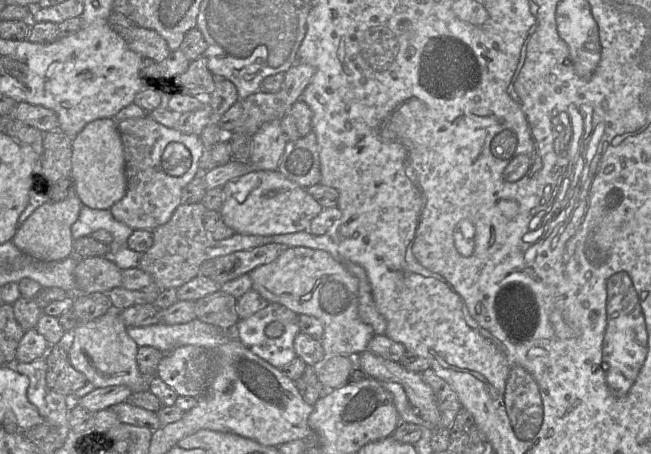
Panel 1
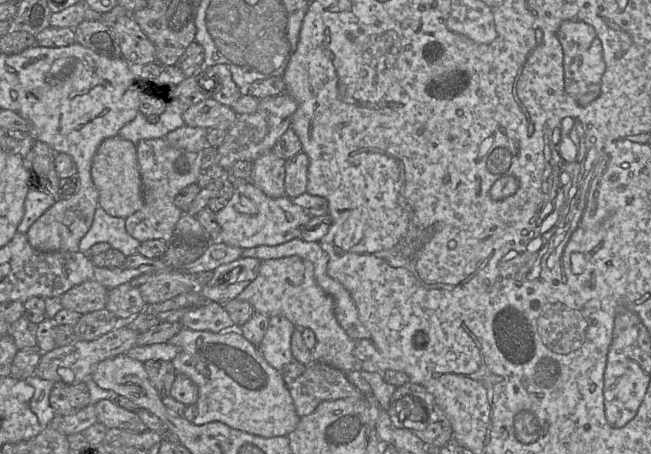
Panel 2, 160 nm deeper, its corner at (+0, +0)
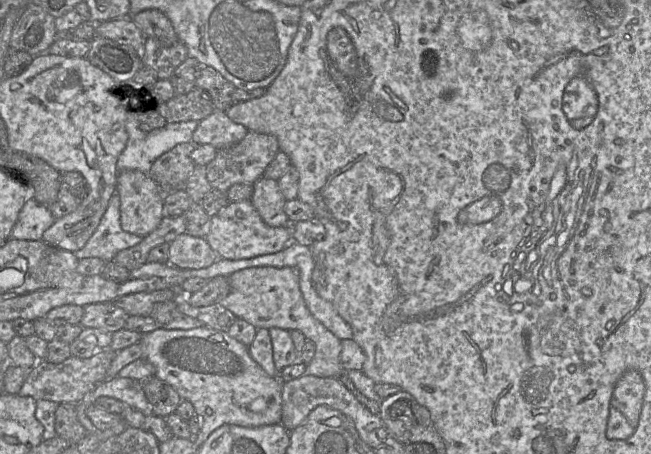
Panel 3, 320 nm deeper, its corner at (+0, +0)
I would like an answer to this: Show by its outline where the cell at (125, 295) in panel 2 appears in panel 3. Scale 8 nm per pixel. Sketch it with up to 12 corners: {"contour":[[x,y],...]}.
{"contour":[[112,302],[84,306],[83,328],[114,333],[129,315]]}

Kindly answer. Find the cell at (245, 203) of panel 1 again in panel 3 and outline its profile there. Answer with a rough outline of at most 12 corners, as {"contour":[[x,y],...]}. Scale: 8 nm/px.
{"contour":[[251,200],[211,217],[205,239],[219,258],[273,254],[291,225],[271,227]]}

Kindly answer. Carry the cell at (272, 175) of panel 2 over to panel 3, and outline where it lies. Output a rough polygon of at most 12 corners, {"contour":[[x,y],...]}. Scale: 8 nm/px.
{"contour":[[260,177],[251,202],[271,227],[292,225],[277,180]]}

